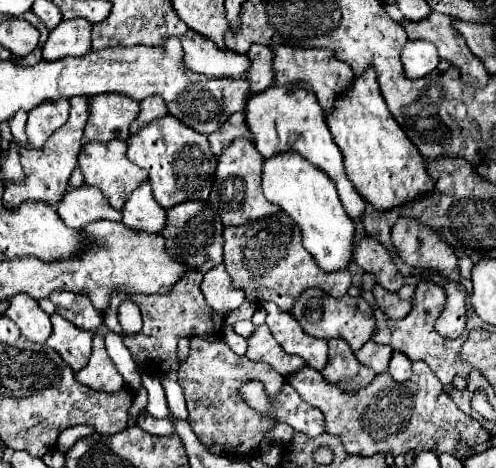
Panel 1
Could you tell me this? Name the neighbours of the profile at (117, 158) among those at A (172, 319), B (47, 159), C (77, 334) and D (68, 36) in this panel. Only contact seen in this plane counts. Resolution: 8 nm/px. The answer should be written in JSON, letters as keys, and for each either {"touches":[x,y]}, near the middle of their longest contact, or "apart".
{"A":"apart","B":{"touches":[78,155]},"C":"apart","D":"apart"}

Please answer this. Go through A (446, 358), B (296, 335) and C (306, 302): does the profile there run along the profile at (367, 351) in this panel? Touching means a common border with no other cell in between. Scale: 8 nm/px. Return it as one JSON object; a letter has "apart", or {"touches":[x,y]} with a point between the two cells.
{"A":{"touches":[382,344]},"B":"apart","C":{"touches":[362,346]}}

